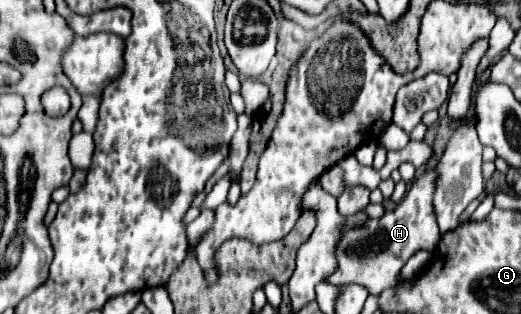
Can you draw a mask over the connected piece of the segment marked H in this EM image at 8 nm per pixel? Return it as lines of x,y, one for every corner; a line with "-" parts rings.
433,170
419,176
411,184
407,196
399,202
399,206
385,212
383,218
367,220
361,226
343,228
341,238
335,244
337,270
331,276
327,276
327,282
335,286
361,284
363,288
367,288
369,294
377,294
397,284
401,266
417,250
427,250
429,254
433,254
437,250
437,240
441,240
435,214
433,214
433,204
431,204
435,178
437,174

